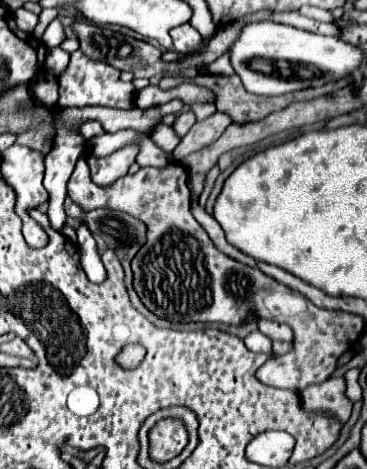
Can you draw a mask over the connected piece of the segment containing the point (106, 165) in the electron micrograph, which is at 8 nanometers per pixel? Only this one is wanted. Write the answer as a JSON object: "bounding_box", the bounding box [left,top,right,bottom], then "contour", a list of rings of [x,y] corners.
{"bounding_box":[86,146,138,186],"contour":[[[126,146],[124,150],[118,150],[110,156],[104,156],[104,158],[98,158],[94,154],[86,154],[92,182],[100,184],[100,186],[107,186],[118,178],[126,176],[130,166],[134,164],[136,154],[138,154],[136,146]]]}

